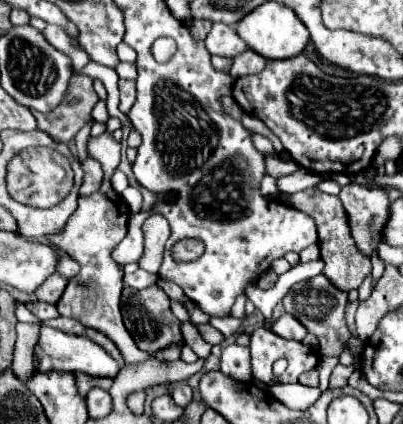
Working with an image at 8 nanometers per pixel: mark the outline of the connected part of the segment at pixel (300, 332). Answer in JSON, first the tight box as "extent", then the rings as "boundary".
{"extent":[271,314,307,342],"boundary":[[[283,314],[279,320],[275,320],[271,324],[271,332],[283,338],[289,338],[289,340],[297,340],[297,342],[301,342],[307,336],[307,330],[299,324],[299,320],[291,318],[289,314]]]}

